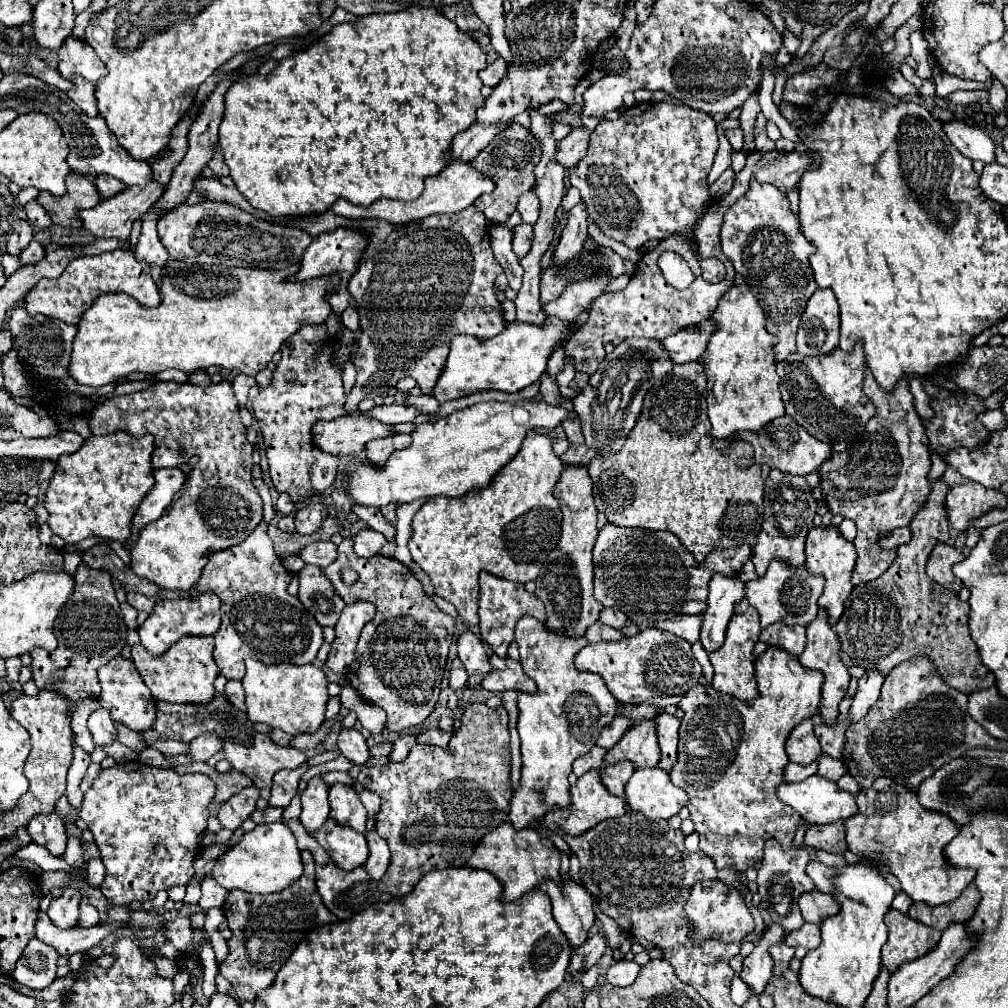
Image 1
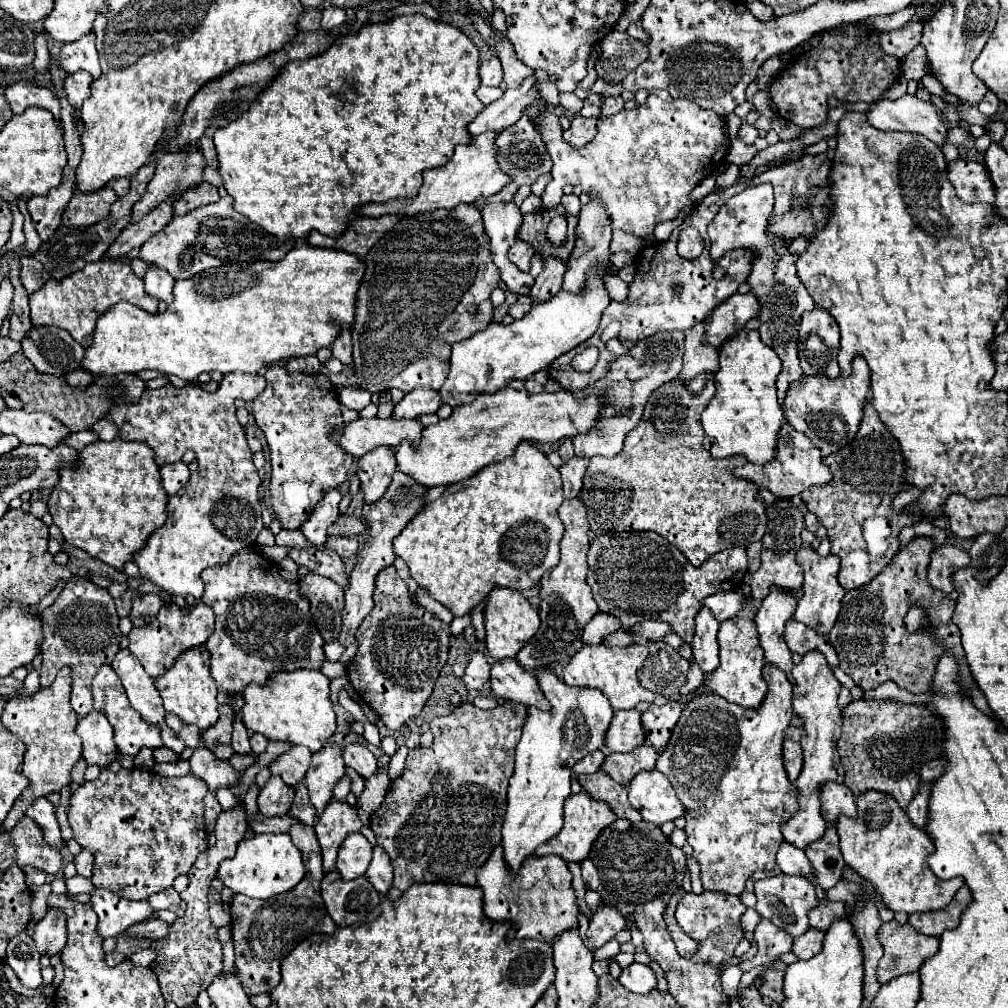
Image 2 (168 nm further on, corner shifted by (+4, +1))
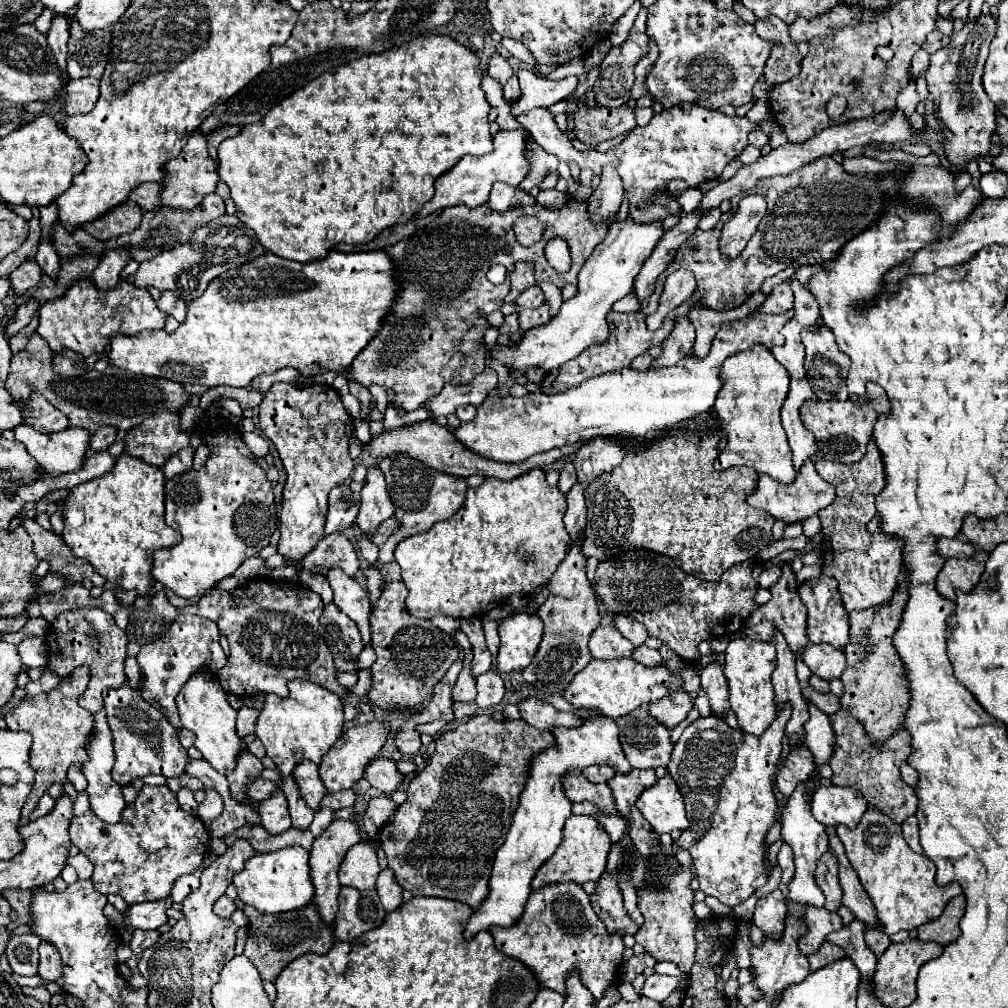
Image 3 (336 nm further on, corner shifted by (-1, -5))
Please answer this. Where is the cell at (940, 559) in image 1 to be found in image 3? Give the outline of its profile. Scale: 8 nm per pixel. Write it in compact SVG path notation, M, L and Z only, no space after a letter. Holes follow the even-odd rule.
M950 558L950 560L946 560L942 572L936 578L936 588L944 598L954 602L956 590L970 592L980 582L982 572L984 572L984 568L980 564L976 564L974 560Z

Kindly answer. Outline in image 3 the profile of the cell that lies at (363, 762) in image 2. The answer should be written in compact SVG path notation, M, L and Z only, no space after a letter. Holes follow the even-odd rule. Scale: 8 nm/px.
M388 758L372 760L364 770L364 778L382 794L392 794L404 780L396 768L396 762Z

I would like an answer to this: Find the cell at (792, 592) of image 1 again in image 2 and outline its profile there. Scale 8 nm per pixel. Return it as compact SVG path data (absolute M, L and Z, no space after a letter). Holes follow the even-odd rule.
M771 586L769 594L761 600L761 606L755 614L759 642L761 642L761 648L765 650L767 662L781 668L789 680L791 680L793 662L791 662L791 650L783 640L783 628L785 628L785 622L793 618L799 598L801 598L801 590L789 592L785 588Z

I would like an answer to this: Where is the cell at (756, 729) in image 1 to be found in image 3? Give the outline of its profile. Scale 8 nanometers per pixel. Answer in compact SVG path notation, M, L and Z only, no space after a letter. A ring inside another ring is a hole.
M784 708L762 736L748 736L742 730L732 730L724 720L718 720L716 716L698 718L684 730L672 752L668 774L676 780L684 796L686 814L690 820L690 826L682 832L680 840L676 840L676 846L692 854L700 890L706 896L714 896L732 908L744 902L768 880L764 870L764 838L776 818L778 806L776 796L772 792L772 774L776 772L776 764L782 750L784 726L788 720L790 708Z

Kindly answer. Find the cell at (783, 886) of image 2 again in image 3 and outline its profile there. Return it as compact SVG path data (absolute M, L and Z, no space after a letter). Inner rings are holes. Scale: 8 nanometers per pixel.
M808 908L804 920L808 924L808 934L802 936L800 940L800 952L806 956L810 956L812 952L818 952L826 936L844 926L842 918L834 912L828 912L826 908Z

